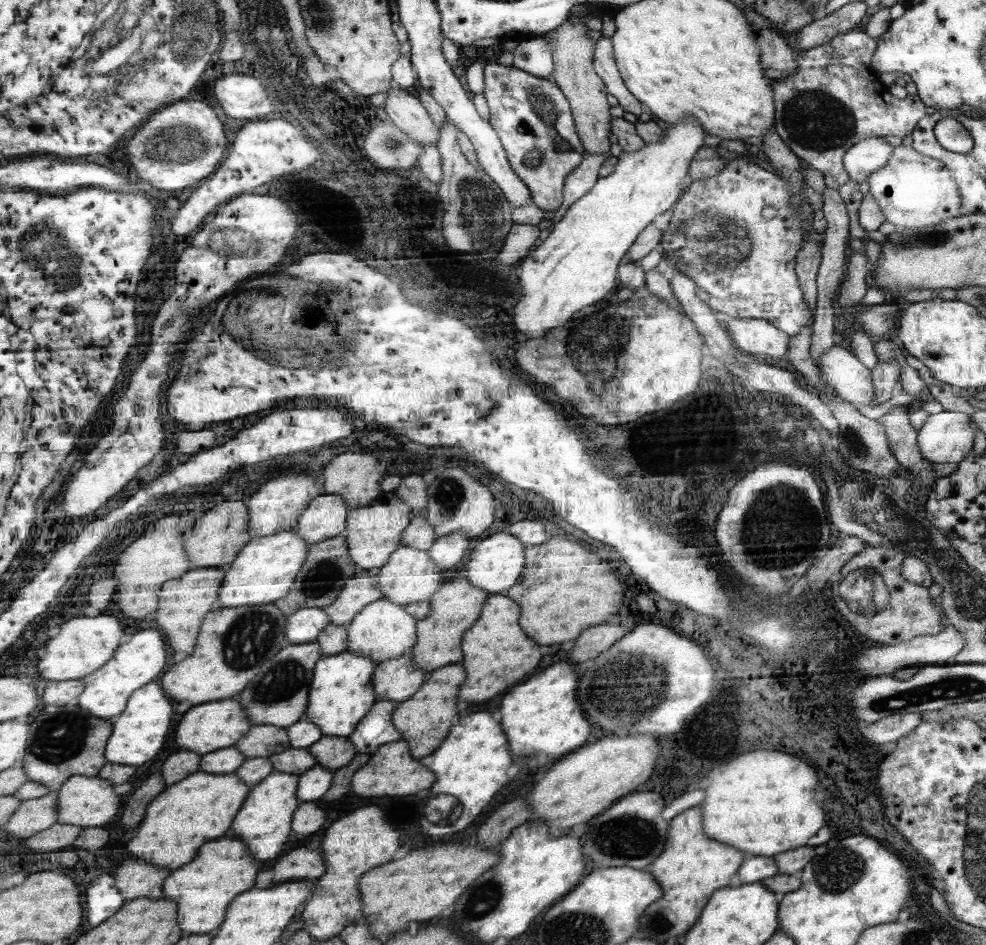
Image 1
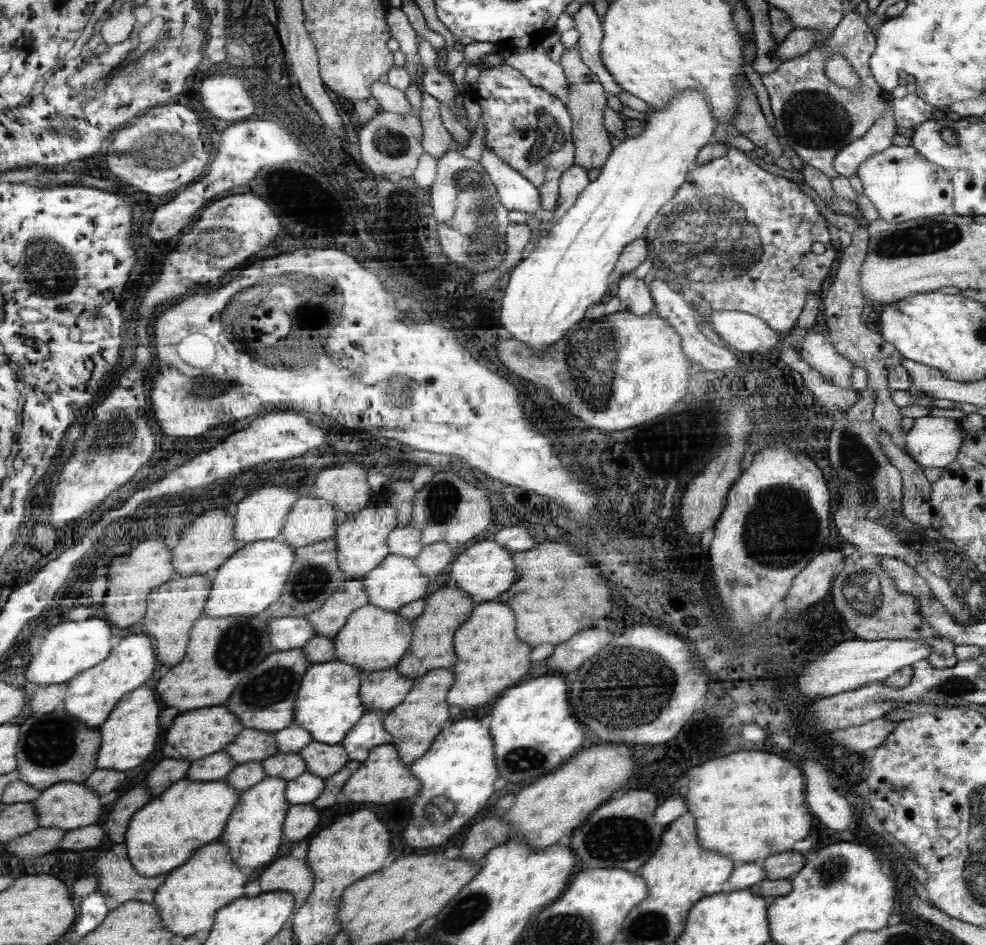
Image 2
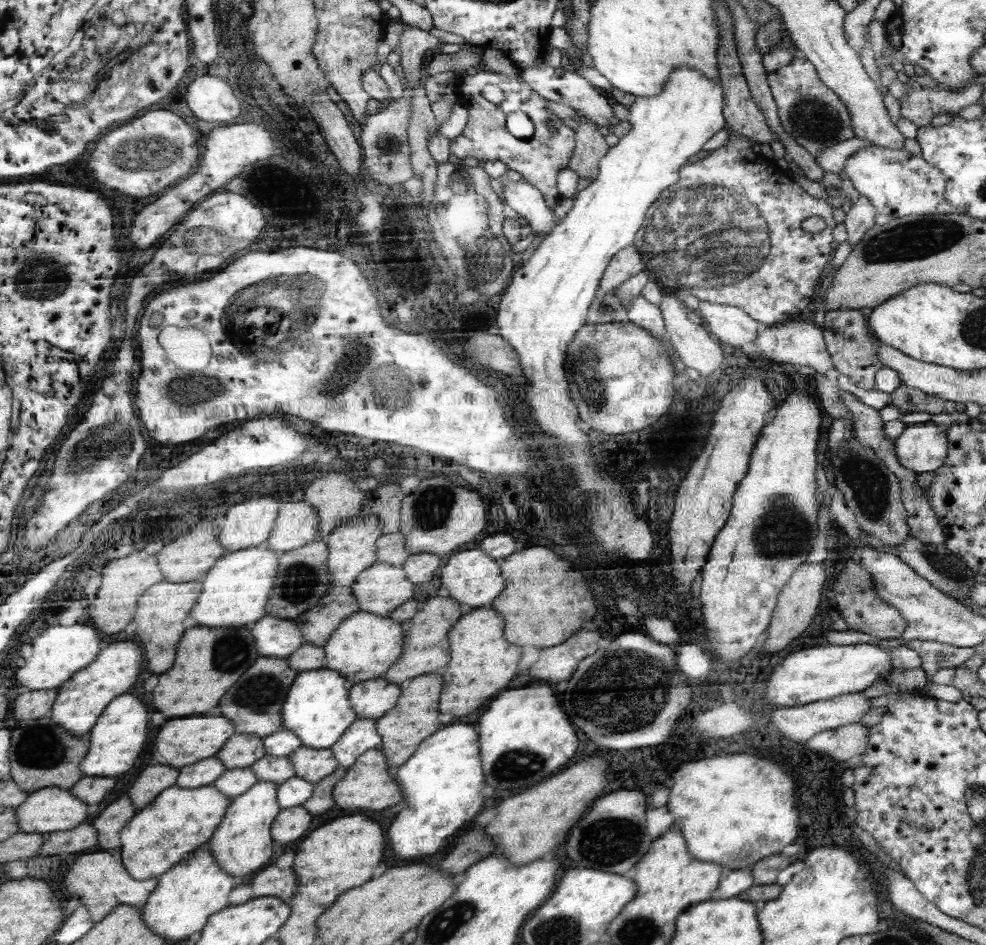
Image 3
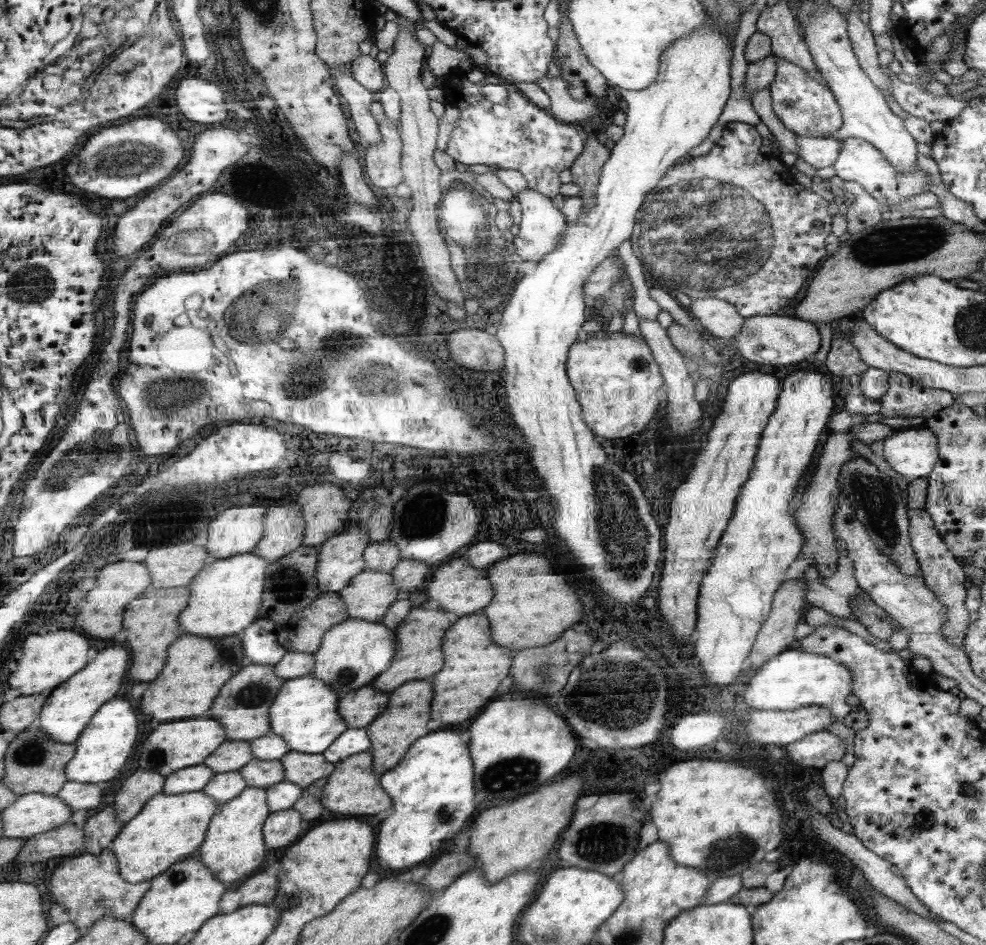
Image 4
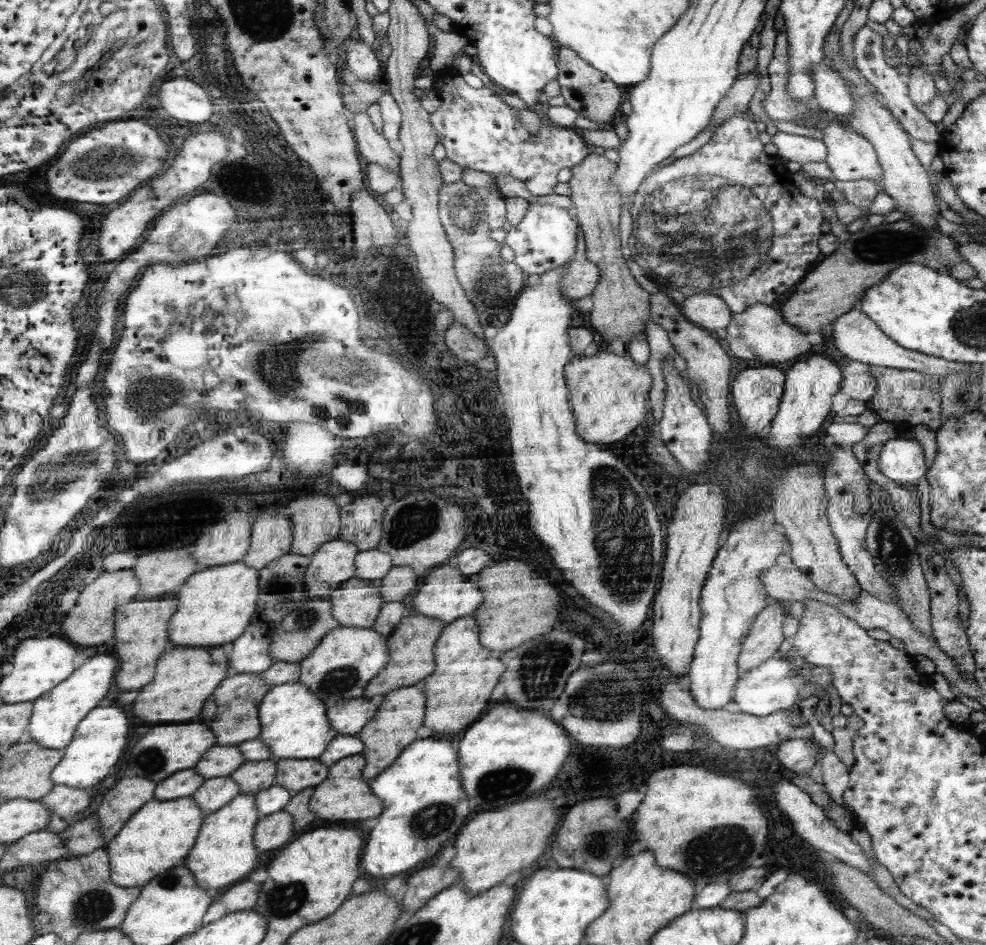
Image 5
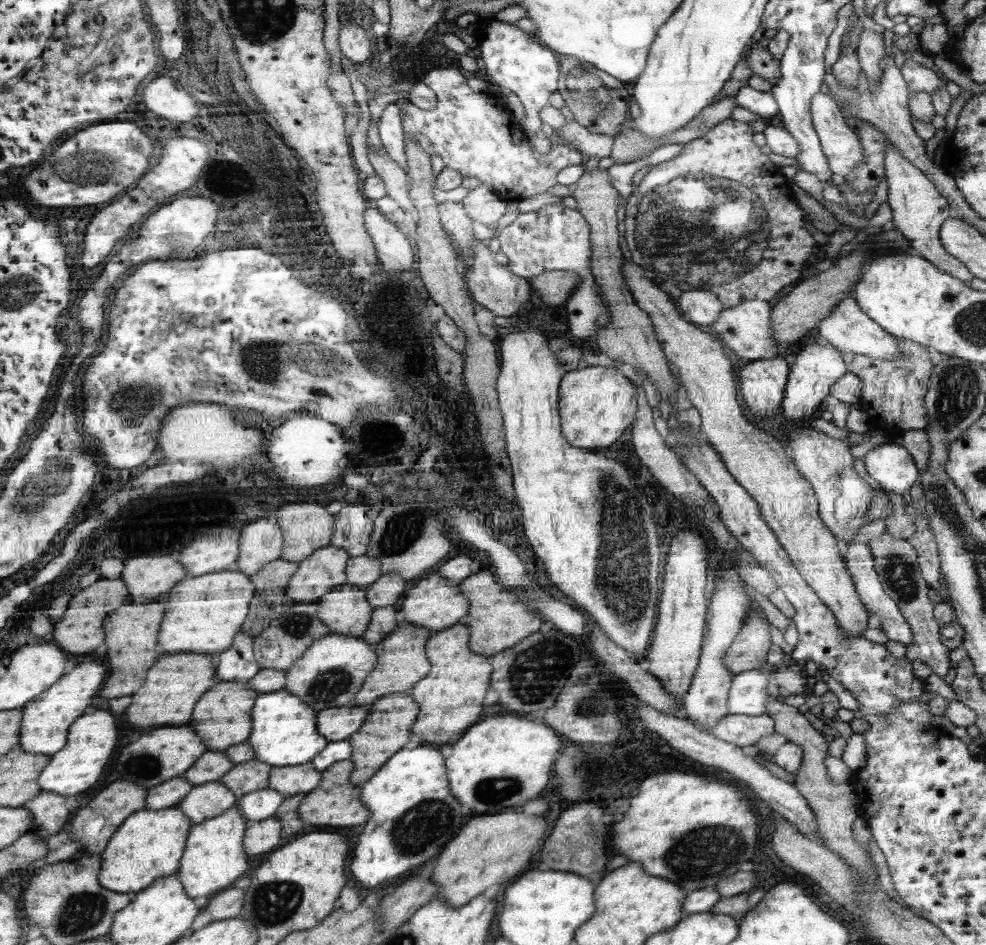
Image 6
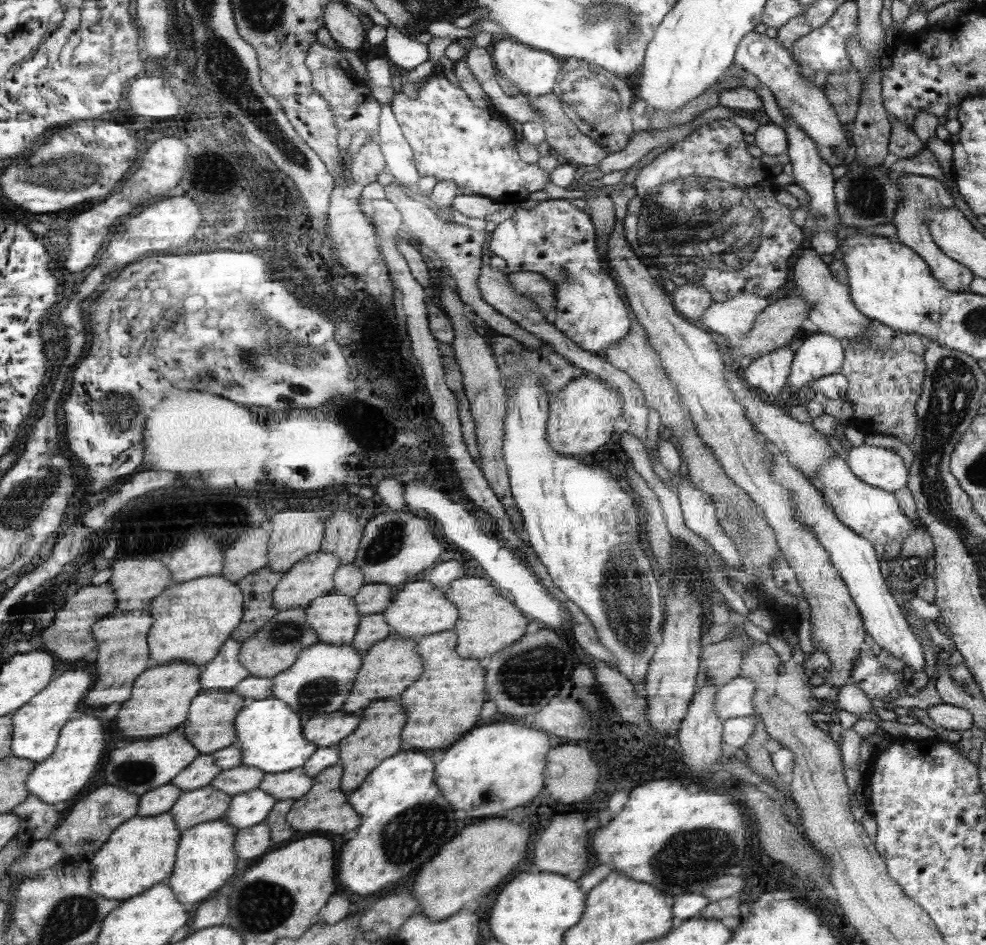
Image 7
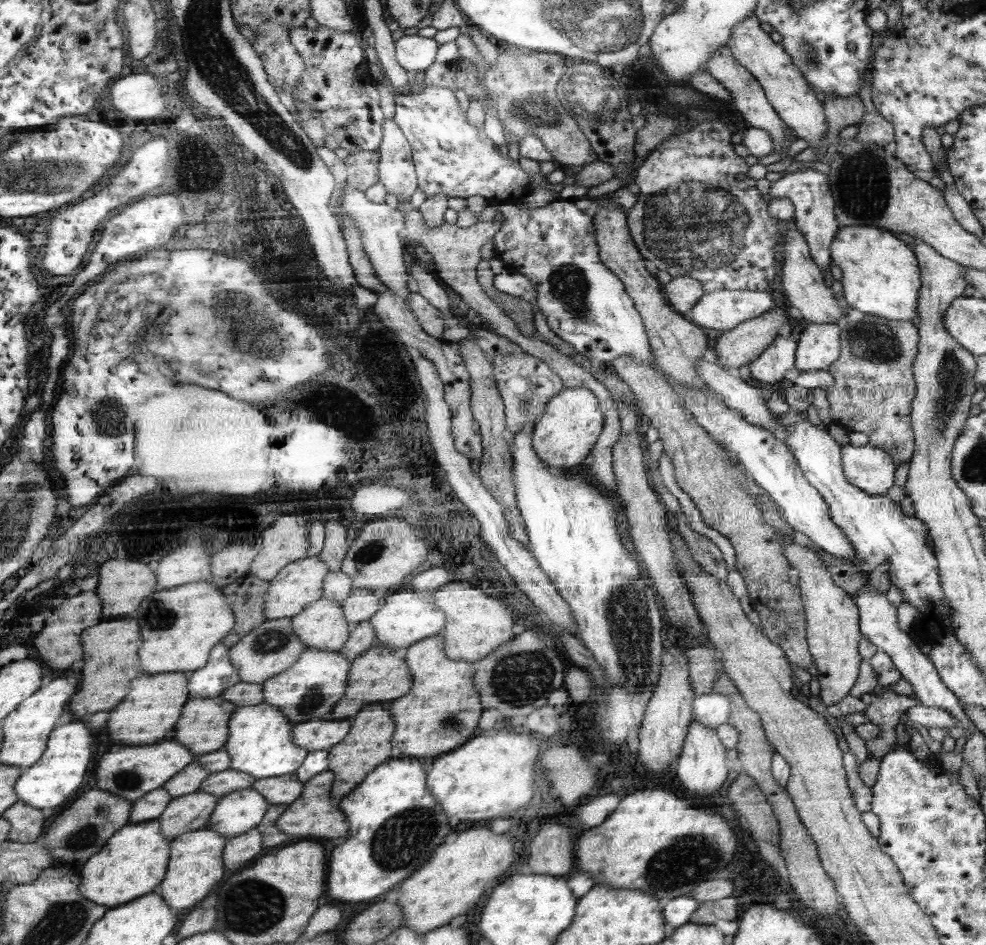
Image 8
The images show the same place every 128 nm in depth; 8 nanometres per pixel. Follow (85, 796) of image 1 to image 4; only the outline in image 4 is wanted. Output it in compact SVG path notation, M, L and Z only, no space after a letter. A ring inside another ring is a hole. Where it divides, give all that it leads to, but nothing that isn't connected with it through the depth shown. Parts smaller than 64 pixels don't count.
M32 793L18 797L18 801L3 810L4 830L8 838L30 838L38 833L61 828L62 825L72 822L74 810L57 795Z

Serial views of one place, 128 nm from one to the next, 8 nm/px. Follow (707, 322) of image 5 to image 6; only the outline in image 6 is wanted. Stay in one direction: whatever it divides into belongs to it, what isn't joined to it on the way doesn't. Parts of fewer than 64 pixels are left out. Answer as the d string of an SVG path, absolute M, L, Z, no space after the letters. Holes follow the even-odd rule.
M707 290L682 292L682 296L678 298L678 306L681 307L682 314L690 319L690 322L698 323L698 326L713 325L724 309L718 296Z

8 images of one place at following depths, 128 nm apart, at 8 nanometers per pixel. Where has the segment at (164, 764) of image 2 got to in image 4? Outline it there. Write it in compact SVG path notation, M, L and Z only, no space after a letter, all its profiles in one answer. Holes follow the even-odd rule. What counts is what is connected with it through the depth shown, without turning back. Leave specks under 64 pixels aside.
M154 770L137 771L123 780L111 806L116 810L118 822L124 825L145 808L146 801L164 792L166 776Z

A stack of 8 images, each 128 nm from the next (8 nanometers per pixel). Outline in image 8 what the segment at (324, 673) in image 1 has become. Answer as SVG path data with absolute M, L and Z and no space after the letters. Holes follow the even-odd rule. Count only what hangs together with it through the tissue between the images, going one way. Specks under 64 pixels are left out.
M266 702L237 707L229 720L229 728L230 746L226 746L226 752L230 754L230 769L246 772L256 780L296 772L309 752L295 742L294 724L288 716L280 707L270 706Z

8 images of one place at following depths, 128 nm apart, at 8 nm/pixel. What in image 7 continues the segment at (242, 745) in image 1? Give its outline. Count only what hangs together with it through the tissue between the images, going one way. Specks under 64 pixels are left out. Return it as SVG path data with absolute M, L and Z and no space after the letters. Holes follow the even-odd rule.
M204 754L202 758L198 758L198 762L194 762L194 766L190 766L190 770L182 770L182 774L178 774L172 783L176 784L182 792L198 790L212 784L218 773L222 772L217 760L216 762L214 760L216 759L213 755Z

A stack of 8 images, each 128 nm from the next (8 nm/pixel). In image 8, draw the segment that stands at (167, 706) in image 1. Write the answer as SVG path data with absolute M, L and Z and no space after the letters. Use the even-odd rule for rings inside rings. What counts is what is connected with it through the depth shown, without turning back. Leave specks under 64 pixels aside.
M69 722L54 729L49 737L48 748L36 765L25 768L18 777L17 790L21 801L36 808L54 808L64 802L80 788L86 770L90 766L90 730L86 724Z

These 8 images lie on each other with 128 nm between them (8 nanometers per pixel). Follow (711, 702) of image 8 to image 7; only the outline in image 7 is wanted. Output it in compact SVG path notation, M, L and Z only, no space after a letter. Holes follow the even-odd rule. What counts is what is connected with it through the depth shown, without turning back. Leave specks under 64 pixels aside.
M738 676L721 685L717 690L716 705L718 715L730 720L757 712L754 705L754 682L750 678Z

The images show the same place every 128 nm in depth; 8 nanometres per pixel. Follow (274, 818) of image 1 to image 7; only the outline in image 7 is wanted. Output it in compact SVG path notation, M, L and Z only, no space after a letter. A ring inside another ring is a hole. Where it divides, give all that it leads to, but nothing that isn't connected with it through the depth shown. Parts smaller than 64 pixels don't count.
M218 819L200 823L192 828L181 830L181 842L177 853L177 862L173 875L166 881L172 887L182 903L194 904L208 900L222 884L234 876L236 852L234 852L234 835L237 829L226 820Z

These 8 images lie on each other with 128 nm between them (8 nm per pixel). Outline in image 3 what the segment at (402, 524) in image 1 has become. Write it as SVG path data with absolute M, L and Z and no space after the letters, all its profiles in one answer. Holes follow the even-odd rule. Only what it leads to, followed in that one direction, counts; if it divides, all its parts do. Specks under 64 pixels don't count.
M364 513L357 514L352 520L338 526L326 536L324 541L329 544L328 572L333 581L332 587L352 588L354 581L376 563L376 540L383 533L382 520L376 514Z

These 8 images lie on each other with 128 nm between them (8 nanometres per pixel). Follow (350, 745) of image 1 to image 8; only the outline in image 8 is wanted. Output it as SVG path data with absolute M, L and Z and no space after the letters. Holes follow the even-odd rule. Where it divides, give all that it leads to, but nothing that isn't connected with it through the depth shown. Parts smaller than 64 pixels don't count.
M292 773L281 777L258 778L254 781L252 789L265 795L270 804L290 805L304 792L305 783Z

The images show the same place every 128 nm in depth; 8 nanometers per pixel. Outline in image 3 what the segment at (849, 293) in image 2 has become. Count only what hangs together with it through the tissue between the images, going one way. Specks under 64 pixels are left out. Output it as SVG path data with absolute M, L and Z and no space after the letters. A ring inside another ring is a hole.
M862 193L850 205L851 208L846 213L846 220L844 220L843 224L847 230L847 240L852 248L854 248L854 245L864 238L864 233L876 225L876 217L879 213L871 204L870 199L862 195ZM830 308L825 314L824 337L828 352L840 374L846 374L864 390L876 389L876 371L884 367L877 360L876 345L878 338L869 329L865 310L848 308Z

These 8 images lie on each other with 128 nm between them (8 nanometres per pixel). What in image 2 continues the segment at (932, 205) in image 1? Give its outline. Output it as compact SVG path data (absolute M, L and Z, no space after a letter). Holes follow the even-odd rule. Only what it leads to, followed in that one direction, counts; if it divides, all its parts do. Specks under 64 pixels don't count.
M890 146L860 163L856 176L862 180L864 194L874 204L879 218L888 224L900 224L918 218L951 214L954 184L949 171L930 162L912 146Z

